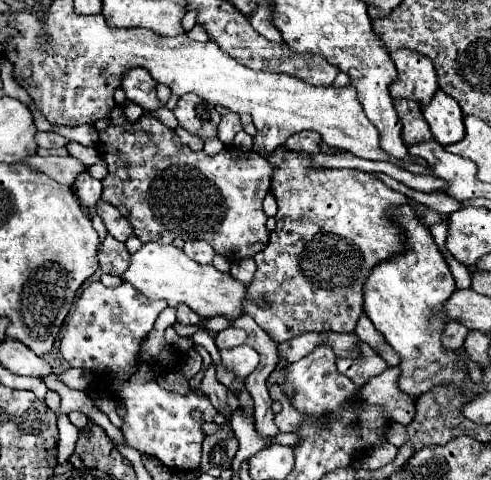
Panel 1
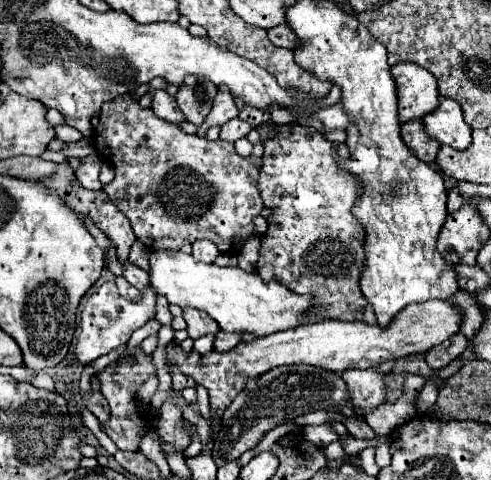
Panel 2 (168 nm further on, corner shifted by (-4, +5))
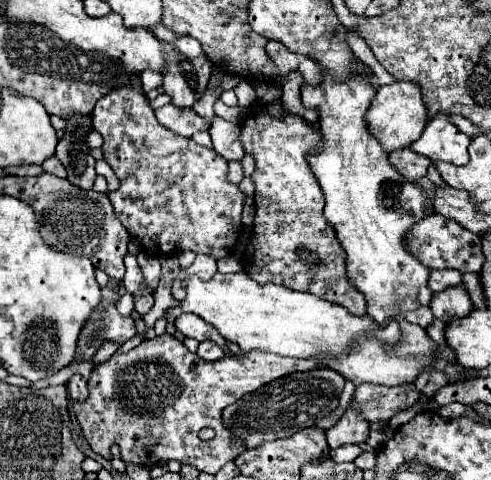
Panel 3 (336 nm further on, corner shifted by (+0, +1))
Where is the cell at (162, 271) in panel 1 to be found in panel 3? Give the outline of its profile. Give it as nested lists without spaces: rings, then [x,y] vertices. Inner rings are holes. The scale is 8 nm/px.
[[[185,270],[171,272],[171,276],[173,282],[183,282],[183,290],[187,292],[187,296],[181,300],[181,310],[205,318],[221,332],[227,342],[239,344],[243,352],[265,350],[279,356],[295,358],[323,354],[327,368],[337,370],[355,384],[371,382],[395,386],[403,382],[413,382],[427,364],[443,370],[449,376],[449,382],[463,380],[459,376],[461,366],[457,362],[449,364],[443,360],[435,360],[437,346],[433,344],[433,340],[421,326],[415,326],[407,320],[401,322],[403,338],[399,346],[383,346],[377,340],[363,340],[365,330],[379,328],[369,316],[353,316],[343,306],[331,304],[309,292],[295,292],[277,284],[259,284],[253,282],[247,272],[217,272],[209,280],[189,276]],[[333,354],[337,354],[339,358],[331,358]]]

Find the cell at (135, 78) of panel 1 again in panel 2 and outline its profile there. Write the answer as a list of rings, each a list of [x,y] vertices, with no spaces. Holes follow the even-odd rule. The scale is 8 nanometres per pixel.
[[[155,90],[153,94],[155,94],[155,96],[153,96],[151,108],[153,108],[153,112],[155,112],[159,118],[163,118],[163,120],[167,120],[167,122],[171,122],[171,124],[181,124],[181,122],[185,122],[185,116],[183,116],[183,112],[179,110],[175,98],[171,98],[165,90]]]

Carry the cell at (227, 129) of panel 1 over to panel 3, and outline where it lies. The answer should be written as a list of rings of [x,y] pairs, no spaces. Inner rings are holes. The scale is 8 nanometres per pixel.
[[[217,116],[209,128],[209,134],[213,140],[213,150],[219,152],[225,160],[241,160],[245,154],[243,144],[239,142],[239,130],[241,130],[239,124],[227,122]]]

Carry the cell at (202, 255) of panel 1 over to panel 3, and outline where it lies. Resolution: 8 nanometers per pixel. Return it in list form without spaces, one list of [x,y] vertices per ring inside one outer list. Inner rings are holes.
[[[197,254],[195,262],[187,268],[187,272],[199,276],[201,280],[209,280],[209,278],[217,272],[217,264],[215,264],[215,260],[213,260],[211,256],[207,256],[207,254]]]

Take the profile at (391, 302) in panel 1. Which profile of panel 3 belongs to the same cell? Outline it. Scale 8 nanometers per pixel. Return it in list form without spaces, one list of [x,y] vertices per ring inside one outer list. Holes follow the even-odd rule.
[[[321,66],[319,84],[303,84],[303,104],[319,110],[319,132],[325,146],[309,158],[325,194],[325,218],[335,228],[347,254],[349,282],[361,290],[367,300],[367,314],[383,326],[403,310],[415,310],[429,304],[433,292],[427,286],[431,270],[423,266],[407,248],[409,228],[429,214],[429,196],[417,182],[407,182],[389,162],[389,154],[379,140],[371,136],[365,114],[375,98],[375,86],[369,82],[373,72],[353,72],[345,80],[335,80]]]

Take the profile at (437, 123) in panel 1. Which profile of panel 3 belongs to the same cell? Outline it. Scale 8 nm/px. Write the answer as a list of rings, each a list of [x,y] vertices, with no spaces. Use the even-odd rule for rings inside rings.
[[[435,114],[429,120],[419,140],[411,142],[411,150],[435,160],[445,160],[455,166],[463,166],[469,160],[467,146],[471,138],[463,134],[447,114]]]

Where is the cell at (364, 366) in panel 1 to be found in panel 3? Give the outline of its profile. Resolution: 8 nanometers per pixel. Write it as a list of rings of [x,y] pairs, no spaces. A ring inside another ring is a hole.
[[[351,406],[343,412],[335,426],[325,430],[325,436],[331,448],[339,448],[343,444],[361,444],[369,436],[369,422],[361,416],[359,408]]]

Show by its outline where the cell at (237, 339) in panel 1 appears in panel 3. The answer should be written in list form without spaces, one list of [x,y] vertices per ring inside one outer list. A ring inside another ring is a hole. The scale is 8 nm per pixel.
[[[201,342],[199,344],[199,350],[197,350],[197,356],[207,360],[207,362],[213,362],[213,360],[221,360],[225,356],[225,350],[219,348],[215,342]]]

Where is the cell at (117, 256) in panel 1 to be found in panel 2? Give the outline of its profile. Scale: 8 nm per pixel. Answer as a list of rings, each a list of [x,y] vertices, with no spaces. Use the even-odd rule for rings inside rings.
[[[125,262],[123,264],[125,266],[125,278],[127,278],[127,282],[131,284],[131,286],[135,286],[139,292],[145,292],[151,284],[149,284],[149,274],[145,272],[145,270],[141,270],[141,268],[137,268],[137,266],[133,266],[131,262]]]

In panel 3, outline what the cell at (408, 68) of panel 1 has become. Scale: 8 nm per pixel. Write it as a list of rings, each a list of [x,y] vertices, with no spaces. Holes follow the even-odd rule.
[[[399,80],[377,90],[377,96],[373,98],[371,110],[365,118],[371,128],[371,134],[377,136],[377,140],[387,152],[393,152],[401,146],[409,146],[413,140],[419,138],[427,124],[427,108],[423,106],[423,94],[419,86],[411,80]]]

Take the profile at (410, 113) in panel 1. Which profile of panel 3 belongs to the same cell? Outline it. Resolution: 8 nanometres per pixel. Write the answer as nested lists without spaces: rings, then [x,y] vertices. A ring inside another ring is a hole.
[[[399,148],[389,154],[391,164],[411,182],[417,182],[421,176],[427,174],[431,160],[427,156],[415,154],[411,148]]]

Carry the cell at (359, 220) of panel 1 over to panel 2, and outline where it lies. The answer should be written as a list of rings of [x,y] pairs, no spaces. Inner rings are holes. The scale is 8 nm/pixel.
[[[261,124],[257,128],[265,148],[263,168],[259,176],[259,192],[263,198],[263,206],[271,210],[271,216],[267,218],[269,228],[261,238],[257,272],[263,280],[277,280],[293,292],[311,294],[317,302],[321,302],[321,316],[327,320],[361,320],[367,324],[377,324],[373,308],[359,288],[359,276],[365,258],[365,232],[351,214],[351,206],[357,200],[359,182],[351,174],[337,168],[337,162],[343,158],[343,150],[339,150],[341,144],[327,142],[325,136],[315,128],[299,124],[277,126],[273,136],[271,128],[271,124]]]

